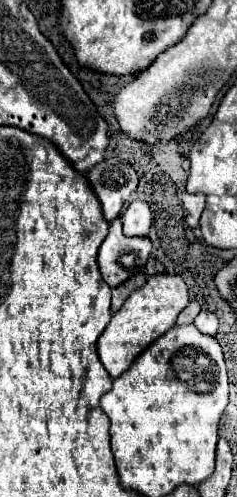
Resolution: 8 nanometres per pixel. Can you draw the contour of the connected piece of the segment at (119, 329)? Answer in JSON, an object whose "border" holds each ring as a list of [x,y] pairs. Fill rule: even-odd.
{"border":[[[167,273],[153,275],[147,279],[147,283],[141,289],[131,293],[123,303],[123,307],[117,313],[113,313],[111,323],[97,341],[99,359],[109,371],[109,375],[113,379],[123,375],[139,353],[143,353],[157,337],[167,333],[175,325],[177,315],[187,307],[187,303],[189,303],[187,285],[179,275],[167,275]]]}

